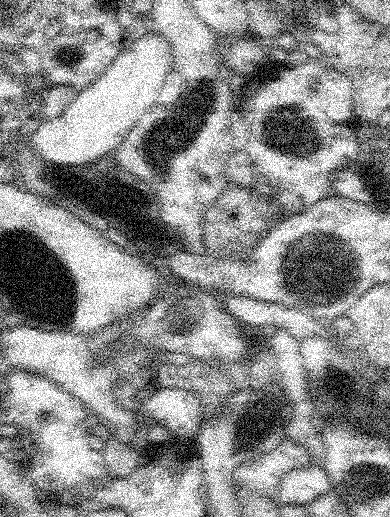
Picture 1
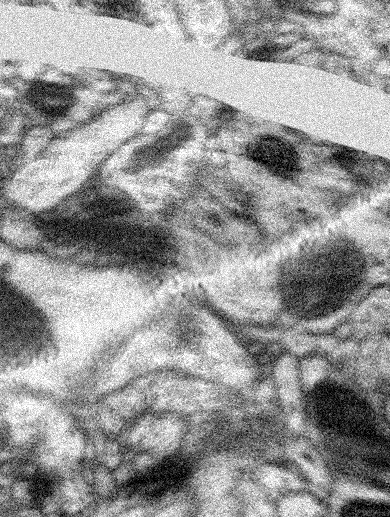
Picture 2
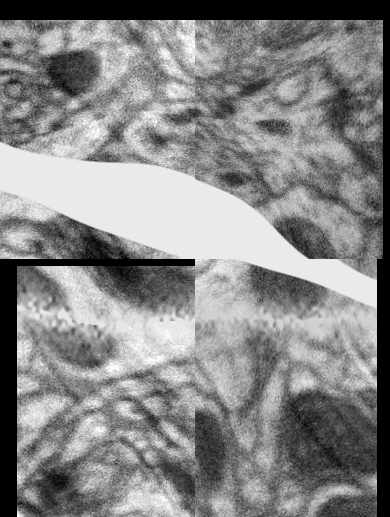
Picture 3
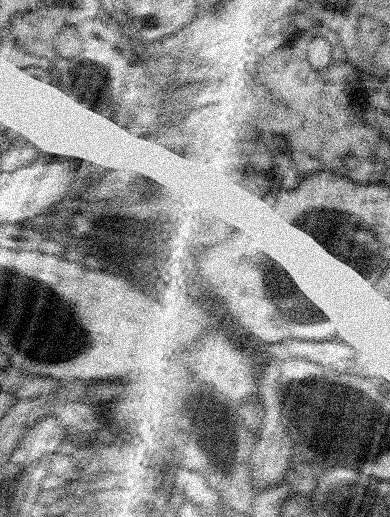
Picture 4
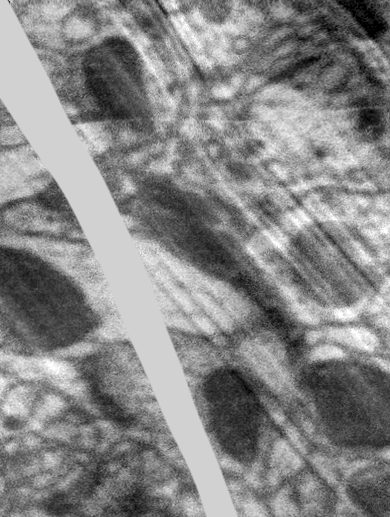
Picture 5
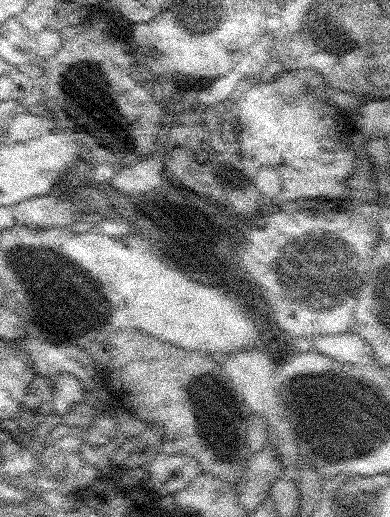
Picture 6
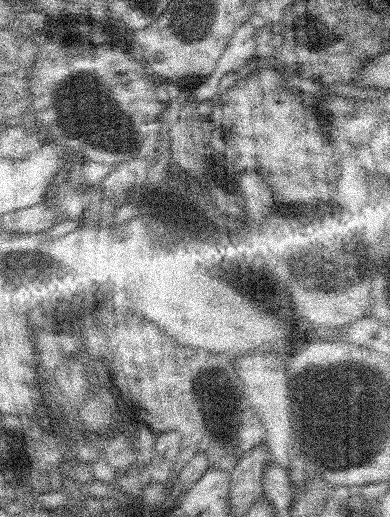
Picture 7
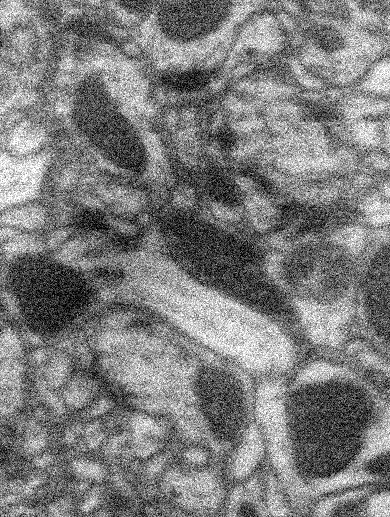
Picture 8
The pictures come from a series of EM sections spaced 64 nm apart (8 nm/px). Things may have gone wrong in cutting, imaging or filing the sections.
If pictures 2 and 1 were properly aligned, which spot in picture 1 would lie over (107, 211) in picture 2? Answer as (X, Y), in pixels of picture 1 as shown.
(135, 200)

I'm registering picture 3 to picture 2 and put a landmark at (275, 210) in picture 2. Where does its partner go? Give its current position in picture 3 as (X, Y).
(280, 172)

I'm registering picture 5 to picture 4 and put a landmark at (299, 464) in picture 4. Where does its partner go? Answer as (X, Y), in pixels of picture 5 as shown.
(321, 448)

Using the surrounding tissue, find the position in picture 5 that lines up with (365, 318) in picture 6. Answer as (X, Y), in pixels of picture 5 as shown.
(381, 310)

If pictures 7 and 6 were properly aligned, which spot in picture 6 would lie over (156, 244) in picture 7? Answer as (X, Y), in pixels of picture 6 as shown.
(167, 252)

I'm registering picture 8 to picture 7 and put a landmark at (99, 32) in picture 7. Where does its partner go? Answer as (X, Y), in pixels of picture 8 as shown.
(102, 25)

